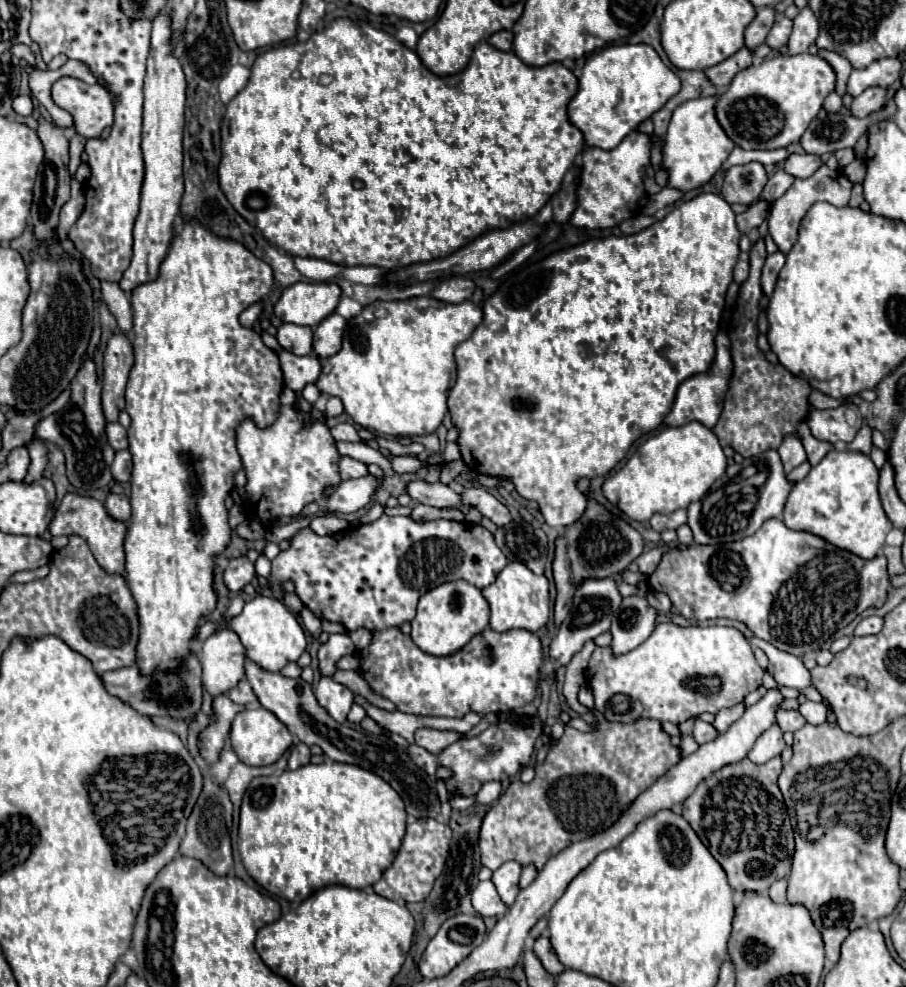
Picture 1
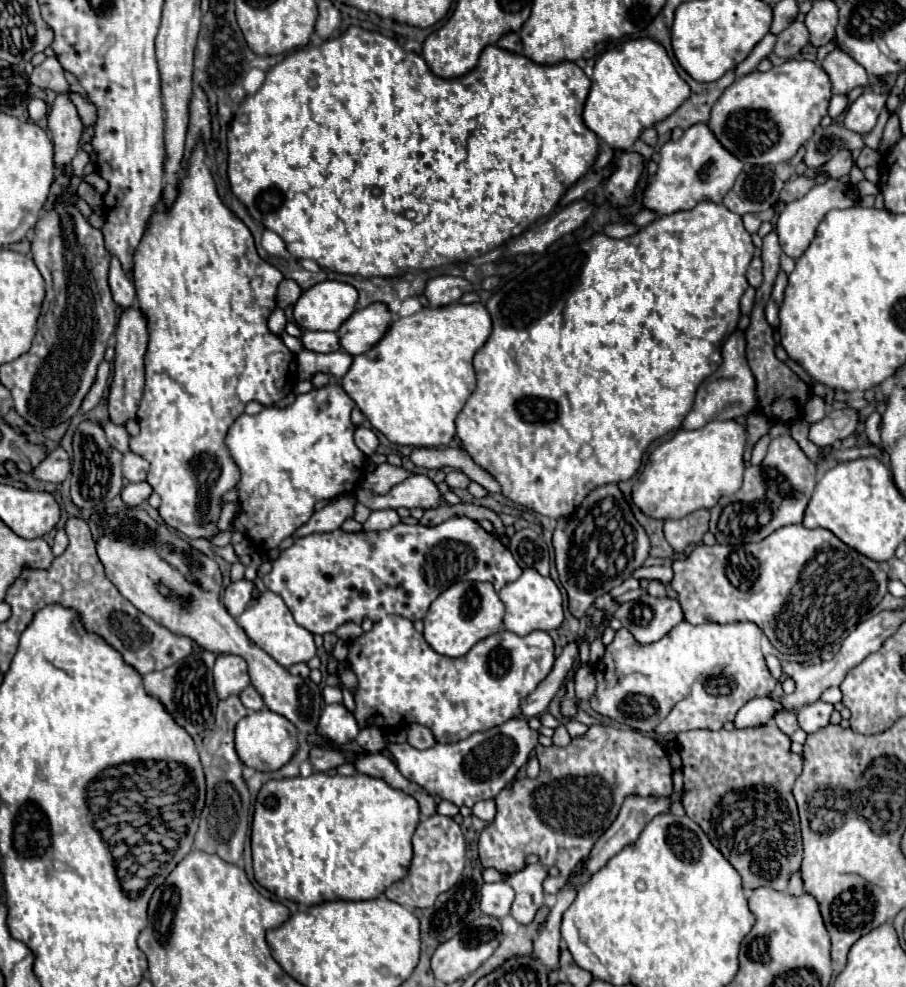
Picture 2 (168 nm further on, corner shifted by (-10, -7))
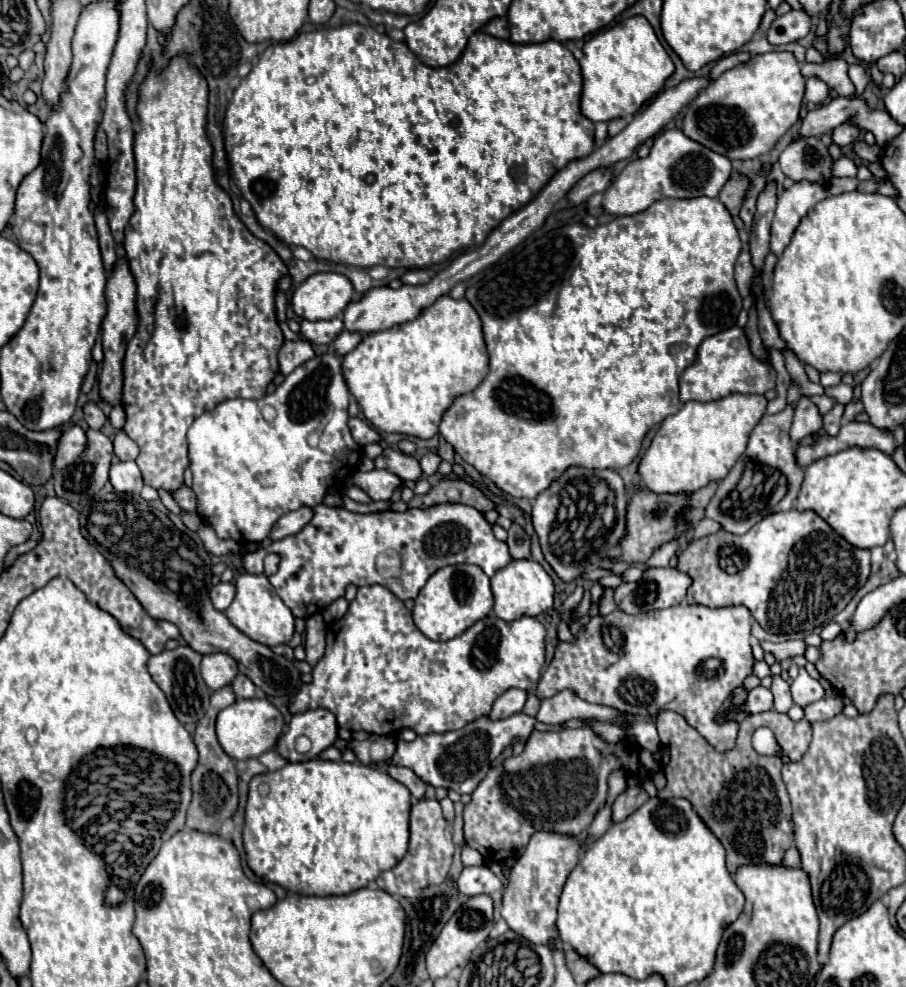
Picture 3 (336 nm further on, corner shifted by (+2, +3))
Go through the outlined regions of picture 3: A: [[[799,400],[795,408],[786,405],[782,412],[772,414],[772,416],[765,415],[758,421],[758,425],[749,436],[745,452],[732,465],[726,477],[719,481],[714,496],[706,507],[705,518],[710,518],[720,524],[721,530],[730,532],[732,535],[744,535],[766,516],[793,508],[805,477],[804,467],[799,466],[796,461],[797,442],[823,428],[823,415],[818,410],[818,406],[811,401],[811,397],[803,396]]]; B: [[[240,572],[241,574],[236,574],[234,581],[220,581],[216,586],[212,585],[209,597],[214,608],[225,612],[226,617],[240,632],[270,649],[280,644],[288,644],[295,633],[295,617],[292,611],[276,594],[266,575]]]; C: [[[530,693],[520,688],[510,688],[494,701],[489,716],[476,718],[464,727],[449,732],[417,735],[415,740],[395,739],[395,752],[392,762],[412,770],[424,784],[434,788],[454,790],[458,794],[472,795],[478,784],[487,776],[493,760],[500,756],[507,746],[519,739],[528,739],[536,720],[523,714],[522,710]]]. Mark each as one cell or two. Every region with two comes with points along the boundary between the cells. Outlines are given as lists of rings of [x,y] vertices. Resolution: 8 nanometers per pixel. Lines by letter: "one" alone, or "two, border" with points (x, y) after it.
A: two, border (795, 408), (793, 410), (789, 435), (796, 443)
B: two, border (234, 581), (235, 595), (225, 611)
C: two, border (521, 712), (517, 711), (512, 715), (498, 719), (488, 716)

